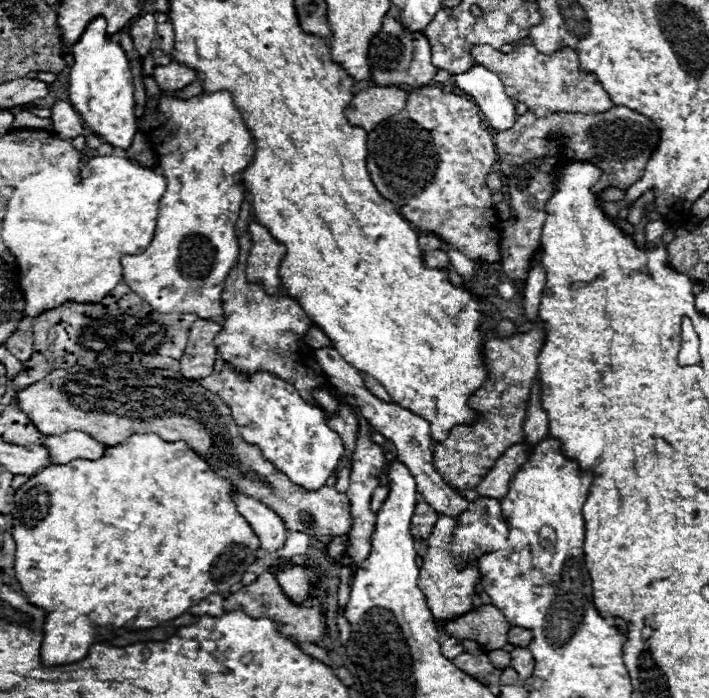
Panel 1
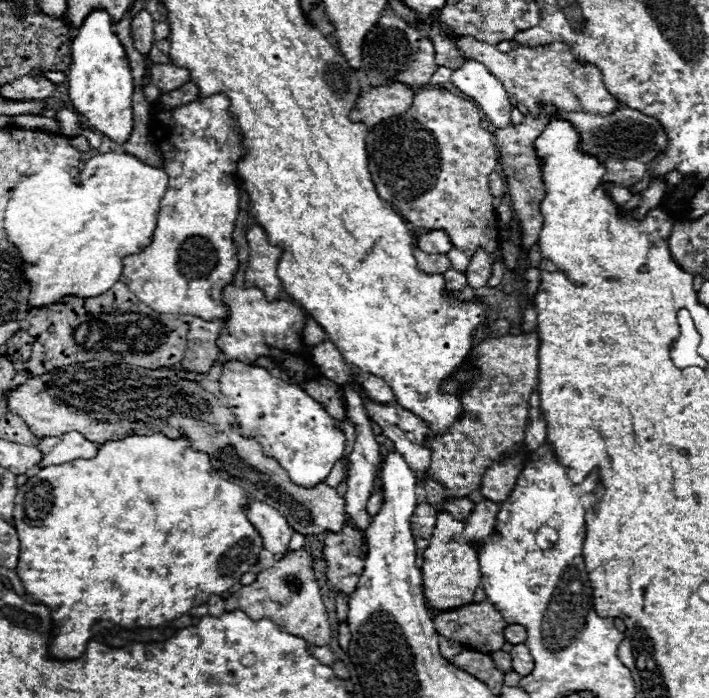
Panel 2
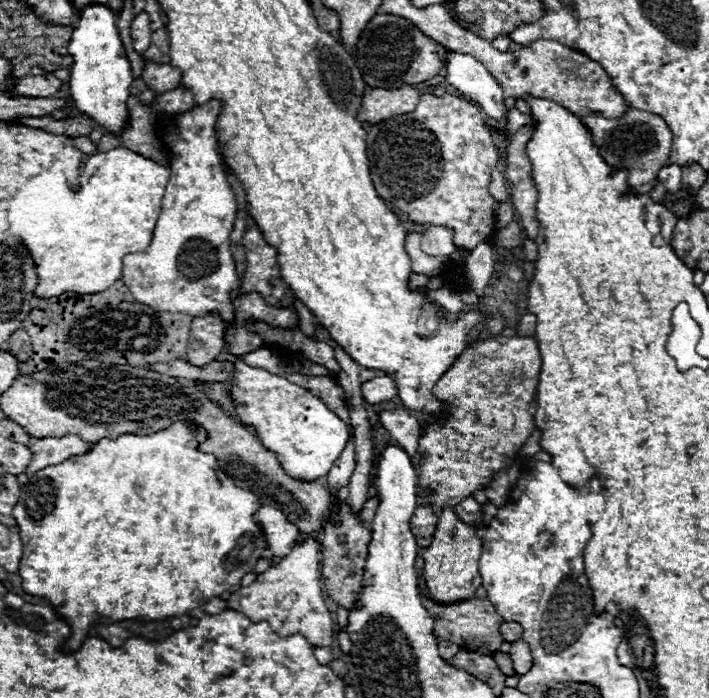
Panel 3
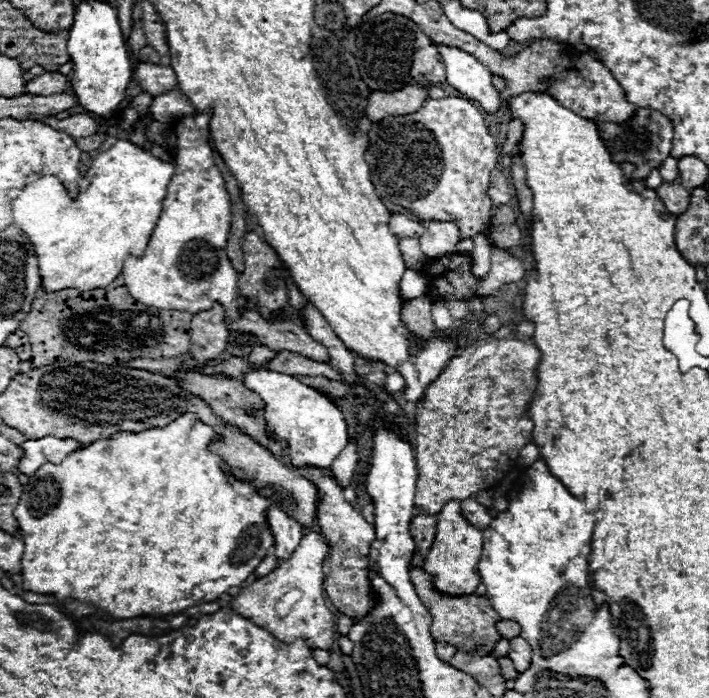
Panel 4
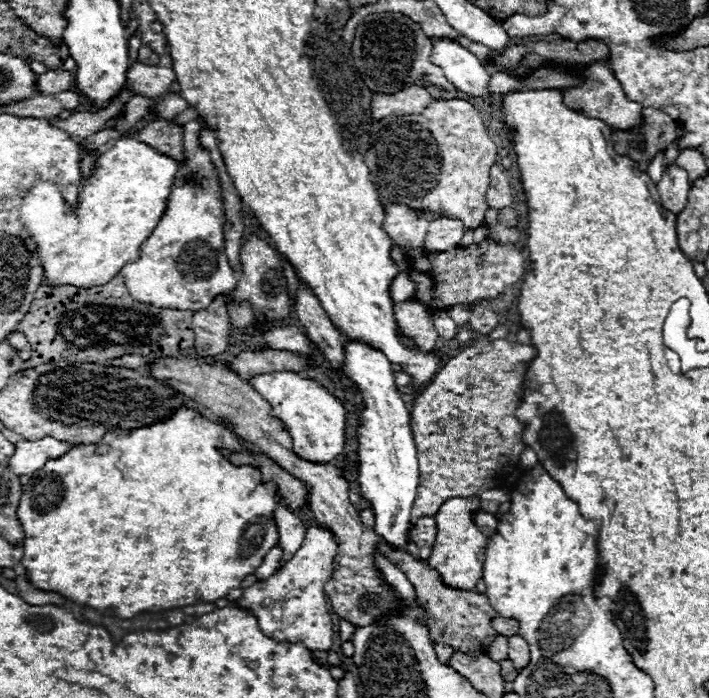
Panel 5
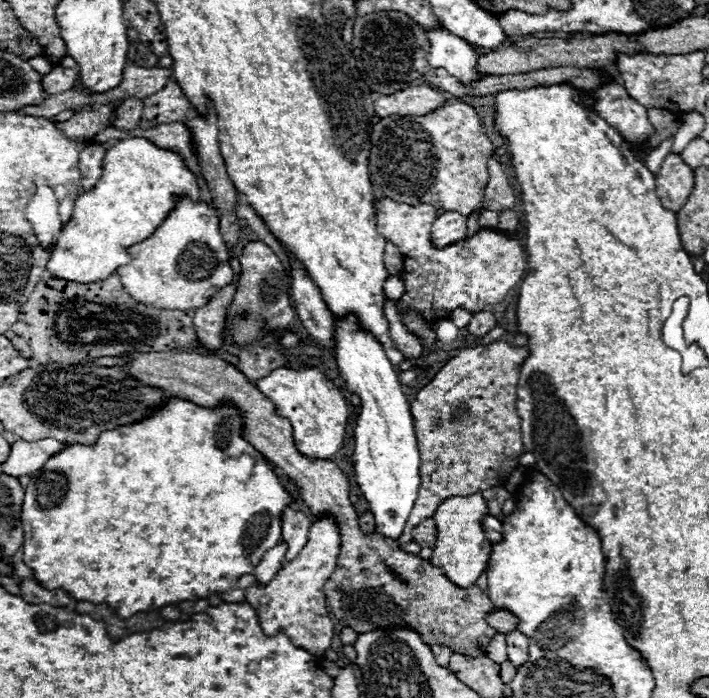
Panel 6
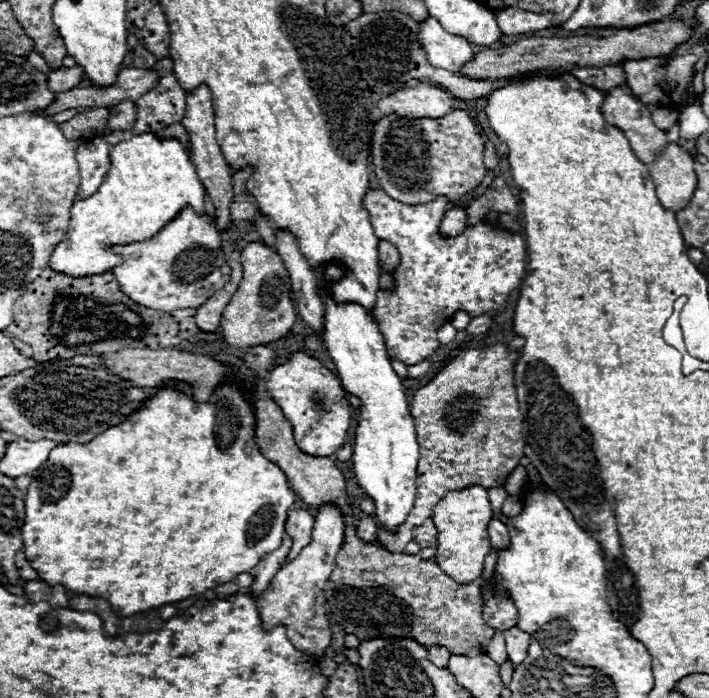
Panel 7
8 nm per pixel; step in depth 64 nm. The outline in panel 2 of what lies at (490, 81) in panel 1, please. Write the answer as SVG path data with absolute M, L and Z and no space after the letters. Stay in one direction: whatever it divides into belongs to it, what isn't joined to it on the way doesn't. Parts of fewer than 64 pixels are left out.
M466 60L460 70L452 72L450 80L460 92L474 98L480 110L486 114L492 126L506 128L510 126L512 104L504 90L504 84L488 72L488 68L476 60Z

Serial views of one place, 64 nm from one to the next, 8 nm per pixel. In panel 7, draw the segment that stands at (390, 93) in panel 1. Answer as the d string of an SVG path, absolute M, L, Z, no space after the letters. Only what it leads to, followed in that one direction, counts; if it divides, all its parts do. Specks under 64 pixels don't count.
M418 84L414 88L402 88L390 96L378 100L378 110L408 118L440 118L452 110L452 96L436 86Z

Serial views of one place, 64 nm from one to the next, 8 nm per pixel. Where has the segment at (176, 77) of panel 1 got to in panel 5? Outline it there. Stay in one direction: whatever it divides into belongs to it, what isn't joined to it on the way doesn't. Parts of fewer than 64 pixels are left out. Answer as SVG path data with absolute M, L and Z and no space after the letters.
M132 64L126 78L126 88L134 90L134 94L142 94L146 98L162 96L170 90L170 86L176 82L172 68L160 68L160 66L146 66L146 64Z

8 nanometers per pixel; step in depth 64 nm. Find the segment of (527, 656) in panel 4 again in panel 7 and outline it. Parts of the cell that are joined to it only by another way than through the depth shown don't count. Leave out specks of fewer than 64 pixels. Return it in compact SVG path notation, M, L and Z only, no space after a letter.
M510 628L504 632L506 636L506 650L508 650L508 660L512 664L522 664L528 656L528 646L530 646L530 634L522 632L520 628Z

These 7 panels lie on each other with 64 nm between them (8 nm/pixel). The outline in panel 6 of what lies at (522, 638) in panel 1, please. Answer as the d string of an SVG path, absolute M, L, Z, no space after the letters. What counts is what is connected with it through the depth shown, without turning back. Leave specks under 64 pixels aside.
M494 610L486 616L486 622L500 634L510 634L510 630L516 630L518 618L506 610Z

